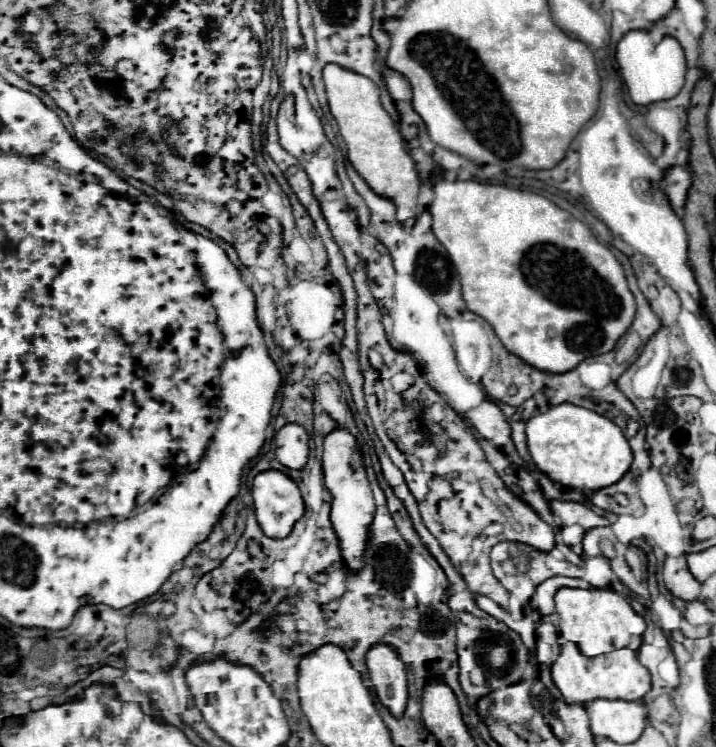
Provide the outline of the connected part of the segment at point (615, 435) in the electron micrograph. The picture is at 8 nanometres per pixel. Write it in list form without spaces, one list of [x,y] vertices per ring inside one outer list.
[[[569,402],[551,406],[547,412],[527,420],[527,448],[543,474],[569,488],[599,490],[611,486],[621,480],[633,462],[631,448],[621,428],[609,418]]]

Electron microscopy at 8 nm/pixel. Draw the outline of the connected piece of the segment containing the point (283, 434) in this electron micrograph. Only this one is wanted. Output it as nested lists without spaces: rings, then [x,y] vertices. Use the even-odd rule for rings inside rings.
[[[285,424],[275,434],[277,460],[293,470],[305,468],[309,460],[309,434],[301,424]]]

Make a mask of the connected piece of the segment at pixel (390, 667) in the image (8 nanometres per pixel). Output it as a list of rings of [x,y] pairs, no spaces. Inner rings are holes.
[[[377,644],[367,652],[369,678],[379,702],[395,716],[403,716],[407,706],[407,668],[397,652],[385,644]]]

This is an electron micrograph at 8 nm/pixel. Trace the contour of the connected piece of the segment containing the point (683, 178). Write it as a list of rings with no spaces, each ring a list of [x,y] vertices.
[[[673,166],[663,176],[663,192],[673,208],[683,208],[687,190],[691,186],[691,172],[681,166]]]

